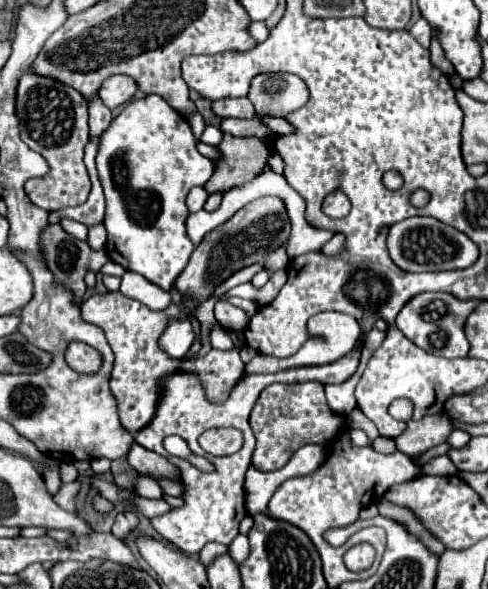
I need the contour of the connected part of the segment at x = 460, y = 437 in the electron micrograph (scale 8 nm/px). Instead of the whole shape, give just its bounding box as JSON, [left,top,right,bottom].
[446,429,471,448]

